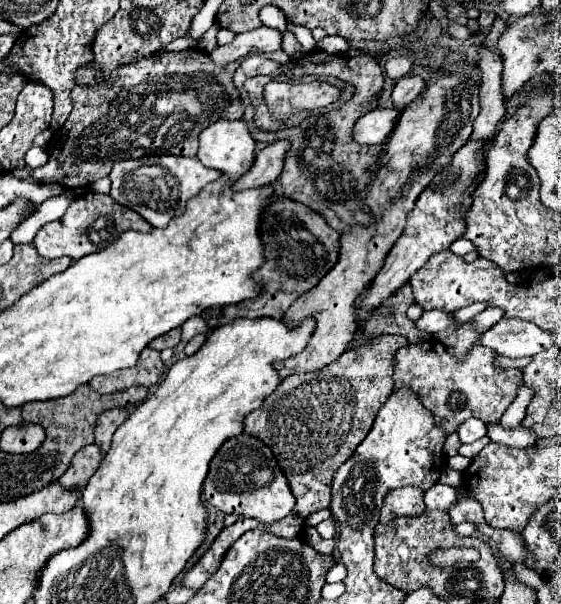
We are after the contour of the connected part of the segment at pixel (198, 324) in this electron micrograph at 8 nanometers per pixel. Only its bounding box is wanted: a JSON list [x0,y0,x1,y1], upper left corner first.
[181,317,211,343]

